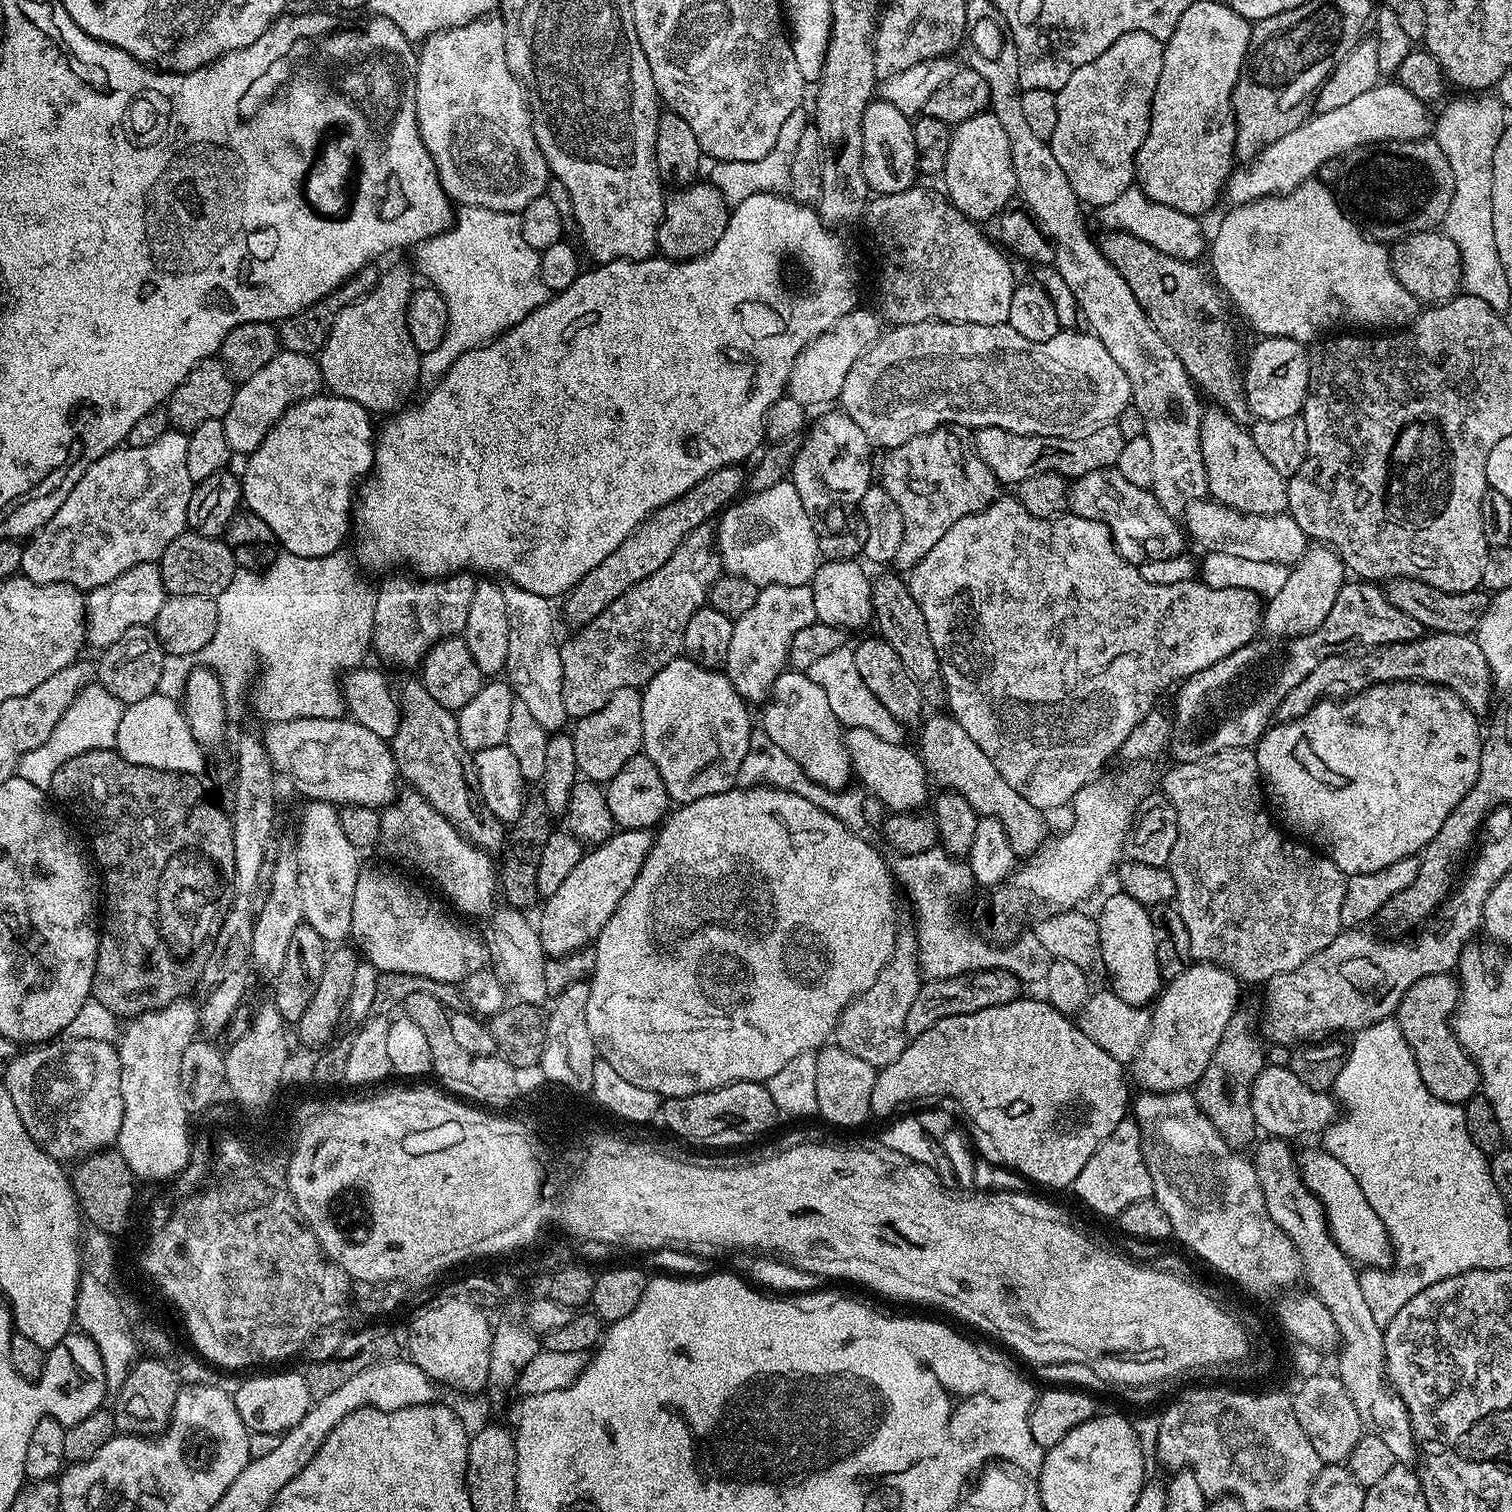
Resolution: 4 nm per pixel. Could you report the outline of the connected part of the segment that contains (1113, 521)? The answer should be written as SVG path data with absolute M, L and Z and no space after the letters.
M1115 466L1090 470L1090 474L1075 477L1070 484L1068 503L1071 515L1090 518L1107 526L1118 554L1126 562L1139 566L1147 560L1185 555L1185 529L1175 517L1166 514L1151 490L1126 482L1126 477Z

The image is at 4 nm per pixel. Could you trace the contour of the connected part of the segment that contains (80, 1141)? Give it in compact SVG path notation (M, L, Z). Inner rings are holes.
M76 1036L73 1040L57 1038L43 1046L21 1051L3 1065L2 1087L10 1094L10 1102L18 1109L18 1118L26 1126L26 1134L50 1158L61 1162L79 1162L91 1152L111 1149L122 1130L122 1070L120 1054L115 1043L95 1040L92 1036Z

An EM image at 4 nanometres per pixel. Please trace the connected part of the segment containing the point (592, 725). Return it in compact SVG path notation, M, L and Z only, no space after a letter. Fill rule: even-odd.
M623 688L618 690L598 710L589 716L581 716L575 721L576 729L571 729L570 735L574 742L574 758L581 777L607 782L630 762L640 751L644 742L642 738L642 692L638 688Z

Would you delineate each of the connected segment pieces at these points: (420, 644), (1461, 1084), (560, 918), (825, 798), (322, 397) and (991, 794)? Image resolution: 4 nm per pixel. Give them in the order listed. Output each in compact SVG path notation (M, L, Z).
M467 570L439 578L407 575L392 576L376 588L371 647L375 655L377 652L396 668L415 669L423 665L424 655L438 642L463 633L478 580Z
M1447 972L1430 974L1426 978L1418 978L1418 982L1414 982L1410 990L1406 990L1402 1002L1396 1007L1394 1019L1396 1025L1402 1030L1402 1038L1406 1038L1414 1054L1414 1062L1418 1062L1418 1074L1422 1074L1422 1082L1426 1082L1426 1090L1430 1090L1434 1098L1442 1098L1442 1102L1463 1106L1481 1091L1481 1087L1480 1072L1476 1069L1476 1063L1469 1058L1456 1035L1452 1033L1450 1021L1453 1012L1456 1011L1456 1003L1459 1001L1460 986L1455 975Z
M625 828L617 830L606 842L585 851L578 866L574 866L572 873L562 881L562 887L543 901L544 909L540 912L538 927L545 957L565 956L596 941L602 926L606 926L606 922L610 922L610 914L614 914L614 910L618 910L618 902L622 902L622 898L626 898L626 890L630 890L630 886L634 886L634 878L638 874L638 870L642 870L642 862L646 862L646 858L650 854L653 839L653 833L647 828Z
M763 730L752 733L750 750L746 758L742 758L742 770L738 770L738 784L741 788L777 788L786 790L790 794L798 794L798 798L806 798L806 802L814 802L818 810L826 810L826 814L834 814L834 818L838 818L838 822L842 822L842 826L846 826L851 832L867 833L868 812L864 809L865 797L859 791L856 793L852 792L853 790L818 786L818 782L811 780L806 770L802 770L802 766L798 766L798 762L794 762L794 758L790 758L786 750L782 750L782 746L770 742L770 738Z
M317 394L309 400L299 400L291 408L286 410L286 414L282 414L279 422L270 429L266 434L266 438L262 442L262 446L258 446L258 450L254 450L251 456L247 457L248 464L242 471L242 500L246 505L247 511L250 511L262 518L275 536L275 543L281 549L290 554L298 554L302 558L322 558L331 552L339 552L345 547L344 539L350 536L350 529L354 524L354 501L358 496L358 485L371 473L372 464L376 460L376 437L377 429L372 429L373 413L367 408L363 408L358 402L350 402L350 398L342 398L341 396L333 396L331 394Z
M932 714L927 720L928 717L918 728L920 731L918 755L929 777L935 783L937 780L941 789L962 794L962 798L966 798L966 802L970 802L970 806L980 816L993 815L998 822L1002 822L1006 838L1017 857L1033 856L1050 836L1048 824L1044 821L1045 813L1030 806L1030 802L1026 802L1026 798L1022 798L1018 790L1010 787L1006 778L998 774L994 762L986 758L982 746L978 746L978 742L974 742L974 738L970 738L970 734L962 730L960 723L951 714Z

